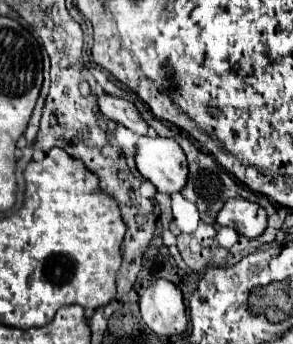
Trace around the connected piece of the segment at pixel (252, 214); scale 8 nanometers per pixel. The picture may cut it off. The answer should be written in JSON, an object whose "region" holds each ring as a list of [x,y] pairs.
{"region":[[[242,197],[228,201],[216,219],[222,227],[232,227],[248,239],[256,239],[266,231],[268,217],[262,205],[246,201]]]}

